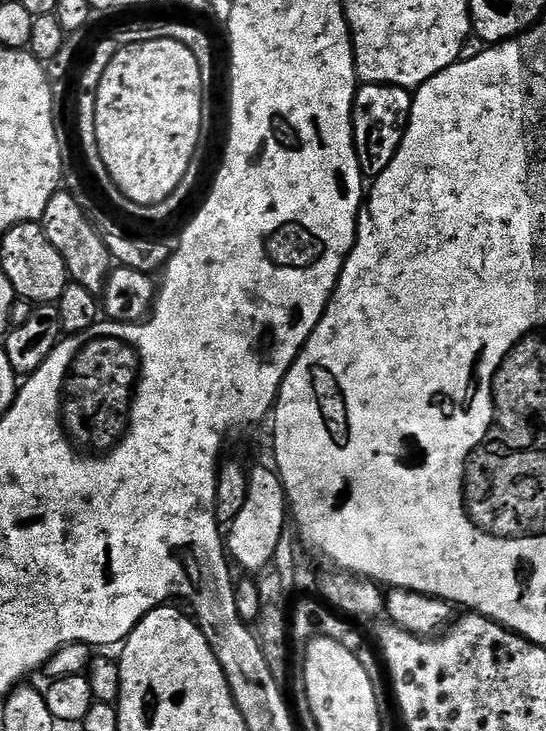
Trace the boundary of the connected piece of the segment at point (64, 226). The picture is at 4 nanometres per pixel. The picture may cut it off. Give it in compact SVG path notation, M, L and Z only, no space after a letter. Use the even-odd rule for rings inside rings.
M67 190L56 192L54 198L50 198L46 206L46 214L42 223L46 238L54 242L54 250L58 250L58 254L62 254L62 262L66 262L66 270L71 283L86 286L86 290L97 294L103 293L108 275L112 273L114 261L100 234L99 227L88 221L88 216L84 213L79 198Z

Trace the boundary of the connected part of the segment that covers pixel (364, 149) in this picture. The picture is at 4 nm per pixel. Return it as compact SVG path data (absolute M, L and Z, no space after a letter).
M360 84L357 87L352 107L352 133L360 169L365 177L374 178L382 174L382 170L390 166L394 154L398 154L398 146L410 118L412 97L409 89L389 84Z

